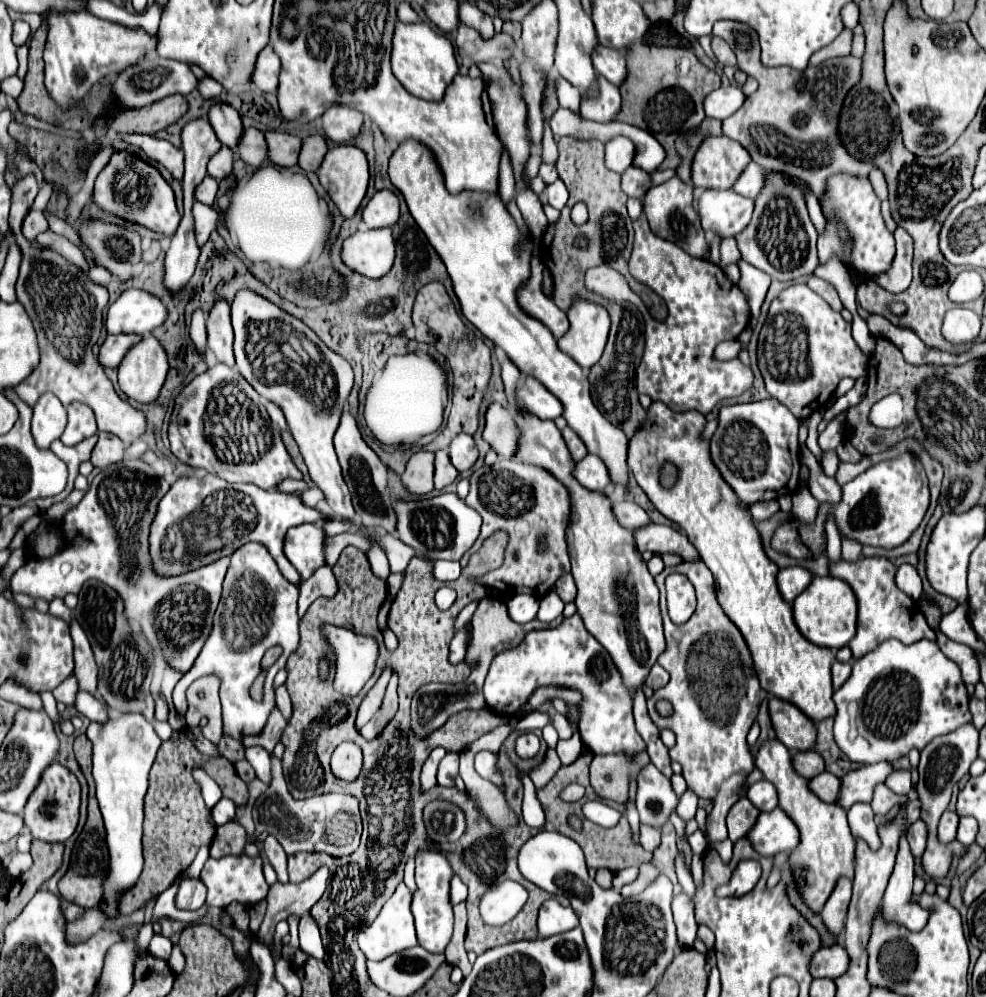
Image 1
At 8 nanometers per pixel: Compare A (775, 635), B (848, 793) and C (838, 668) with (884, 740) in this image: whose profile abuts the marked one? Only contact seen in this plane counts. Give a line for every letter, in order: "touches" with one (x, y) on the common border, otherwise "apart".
A: touches (834, 703)
B: touches (875, 762)
C: touches (847, 677)

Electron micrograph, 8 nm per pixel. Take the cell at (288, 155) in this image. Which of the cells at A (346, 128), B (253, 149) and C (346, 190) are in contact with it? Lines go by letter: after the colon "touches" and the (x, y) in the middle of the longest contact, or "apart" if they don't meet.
A: apart
B: touches (265, 144)
C: apart

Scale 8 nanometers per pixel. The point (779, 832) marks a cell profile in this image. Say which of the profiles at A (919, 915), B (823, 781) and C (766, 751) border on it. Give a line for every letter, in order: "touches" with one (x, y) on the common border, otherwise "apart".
A: apart
B: apart
C: touches (794, 823)

